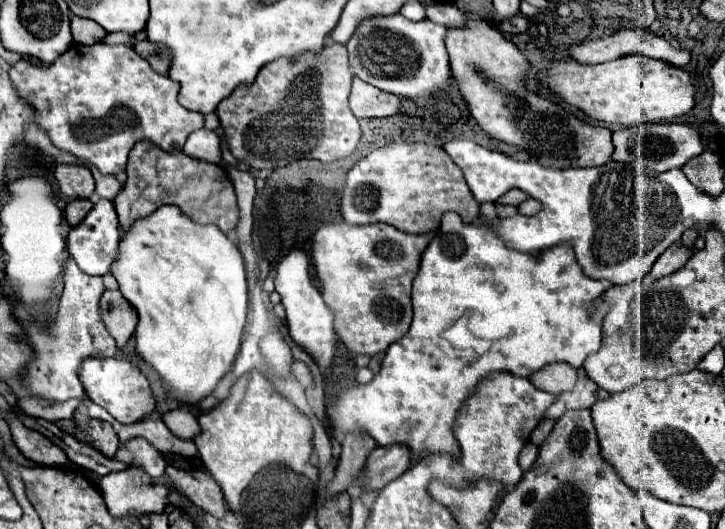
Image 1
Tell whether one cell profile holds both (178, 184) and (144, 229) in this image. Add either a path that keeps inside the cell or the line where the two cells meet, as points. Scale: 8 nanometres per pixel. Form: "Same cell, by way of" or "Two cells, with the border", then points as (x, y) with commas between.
Two cells, with the border (125, 233), (137, 223), (137, 220), (153, 215), (157, 208), (174, 205), (174, 207), (179, 208), (182, 212)

